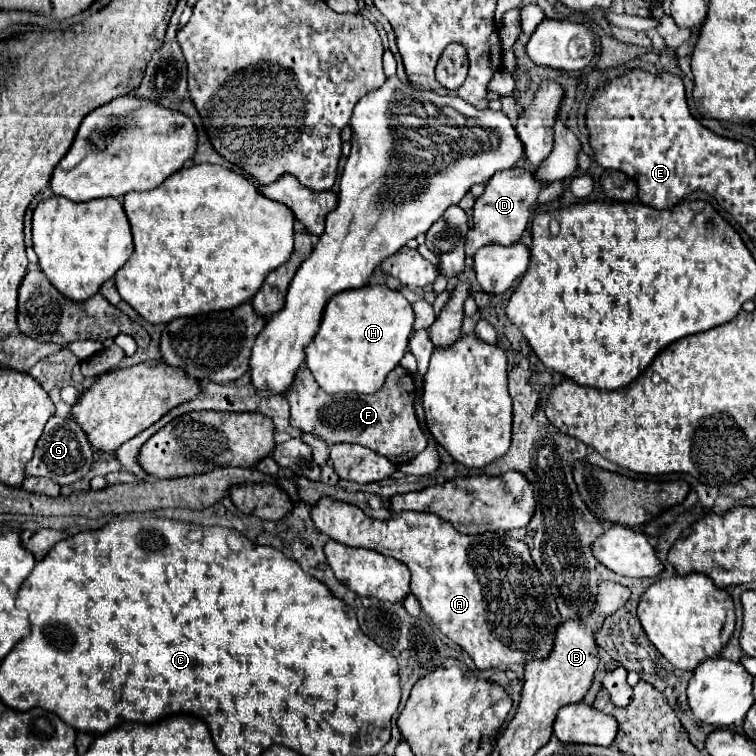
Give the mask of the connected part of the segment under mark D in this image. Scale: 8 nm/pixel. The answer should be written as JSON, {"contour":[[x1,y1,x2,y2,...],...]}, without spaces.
{"contour":[[506,169,496,171,492,179,486,183,486,191,476,199,472,209,472,227,466,233,466,257,472,257,480,247,490,243,500,245,512,245,518,243,522,231,526,229,530,215,534,211,534,205,554,201,562,195,564,185,560,181,556,183,536,183,532,179,532,171,526,169]]}

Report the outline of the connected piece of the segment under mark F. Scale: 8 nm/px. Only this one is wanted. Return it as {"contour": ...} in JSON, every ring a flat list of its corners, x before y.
{"contour":[[302,363,292,387,284,391,282,397,290,403,292,425,298,427,300,431,318,435,328,445,334,445,338,441,360,443,364,447,370,447,372,451,378,451,394,465,400,465,414,459,428,445,426,435,422,433,416,419,416,411,414,411,416,391,414,389,416,389,414,377,398,365,388,373,384,387,380,387,380,391,372,395,360,395,360,393,328,395,318,387,310,369]]}

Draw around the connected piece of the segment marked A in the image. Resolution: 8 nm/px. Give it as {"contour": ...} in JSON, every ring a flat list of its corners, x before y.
{"contour":[[330,497,320,499,312,507,312,519,314,525,330,539,336,539,350,547,372,549,402,561,412,573,410,593,420,601,422,611,446,637,450,637,472,657,478,669,526,663,530,659,544,659,552,651,554,631,560,625,562,617,556,609,556,601,550,587,544,587,542,583,542,573,534,565,526,543,510,539,502,533,464,535,434,513,404,511,392,513,386,521,378,521,368,517,360,507]]}

